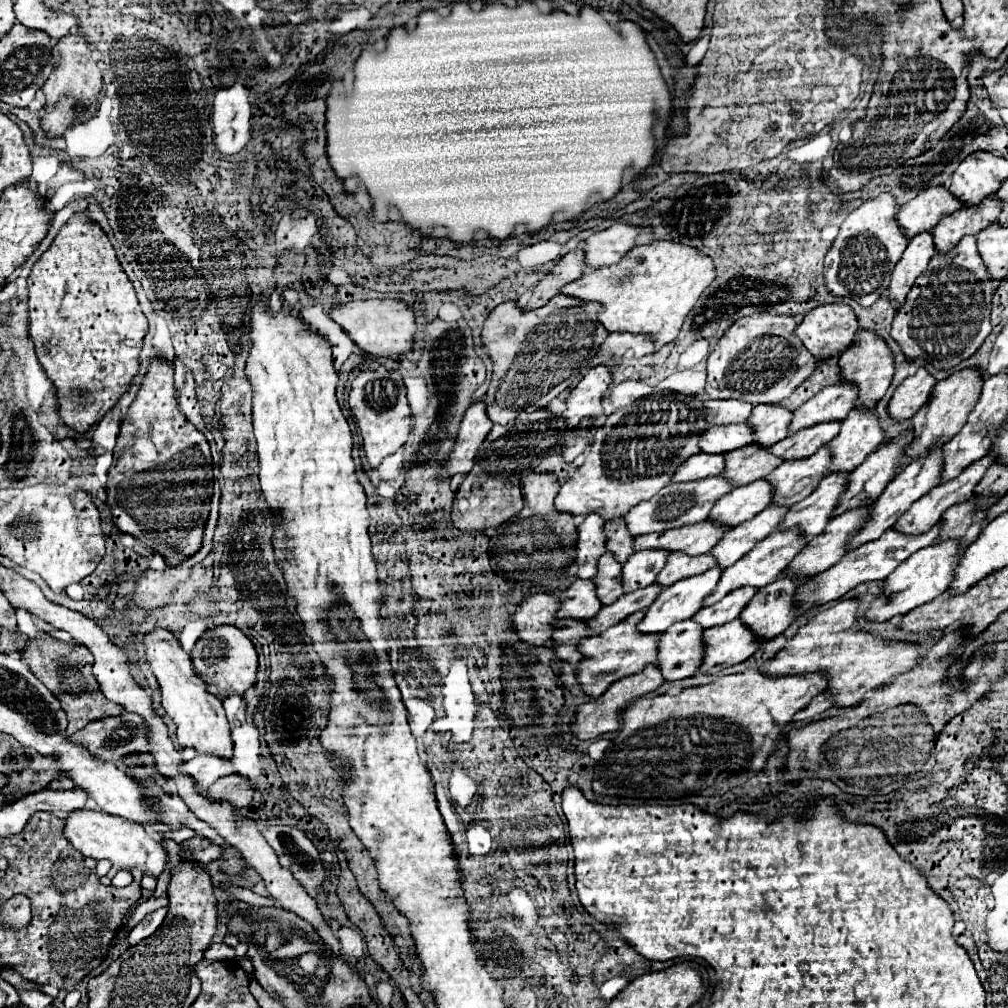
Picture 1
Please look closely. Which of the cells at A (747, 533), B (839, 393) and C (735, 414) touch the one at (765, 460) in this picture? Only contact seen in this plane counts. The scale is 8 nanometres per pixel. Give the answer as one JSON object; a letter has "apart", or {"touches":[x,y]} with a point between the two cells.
{"A":"apart","B":"apart","C":"apart"}

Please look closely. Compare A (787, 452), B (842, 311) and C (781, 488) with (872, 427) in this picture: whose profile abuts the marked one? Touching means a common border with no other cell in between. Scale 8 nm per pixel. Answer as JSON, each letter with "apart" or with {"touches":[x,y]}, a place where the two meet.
{"A":{"touches":[837,433]},"B":"apart","C":{"touches":[831,457]}}

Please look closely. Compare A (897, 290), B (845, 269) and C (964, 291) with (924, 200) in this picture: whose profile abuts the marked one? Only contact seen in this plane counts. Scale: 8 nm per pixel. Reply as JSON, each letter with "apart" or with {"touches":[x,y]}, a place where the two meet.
{"A":{"touches":[920,233]},"B":{"touches":[899,224]},"C":"apart"}

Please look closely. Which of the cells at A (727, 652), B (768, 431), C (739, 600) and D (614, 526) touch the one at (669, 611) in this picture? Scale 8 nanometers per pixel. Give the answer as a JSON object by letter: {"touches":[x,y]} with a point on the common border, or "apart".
{"A":"apart","B":"apart","C":{"touches":[697,610]},"D":"apart"}

